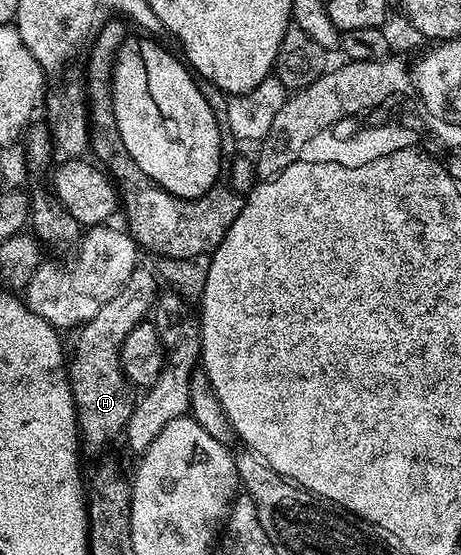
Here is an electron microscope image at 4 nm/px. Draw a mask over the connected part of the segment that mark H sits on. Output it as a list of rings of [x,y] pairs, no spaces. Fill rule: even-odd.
[[[136,267],[123,288],[77,332],[77,357],[73,365],[72,360],[68,365],[67,375],[73,385],[79,448],[84,455],[86,452],[89,456],[100,457],[100,452],[112,442],[113,436],[120,437],[129,424],[135,389],[121,369],[121,347],[127,334],[150,315],[159,295],[157,284],[159,280],[152,267]]]

